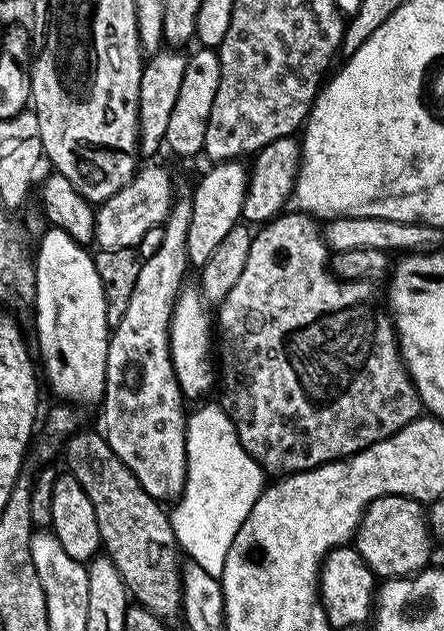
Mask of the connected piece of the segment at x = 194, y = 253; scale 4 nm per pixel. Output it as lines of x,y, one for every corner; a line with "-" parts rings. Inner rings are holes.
242,161
214,163
202,175
202,180
194,187
189,196
192,201
192,225
188,225
186,242
186,262
191,268
201,269
204,261
212,257
213,251
220,246
220,240
242,219
244,193
248,189
250,172

